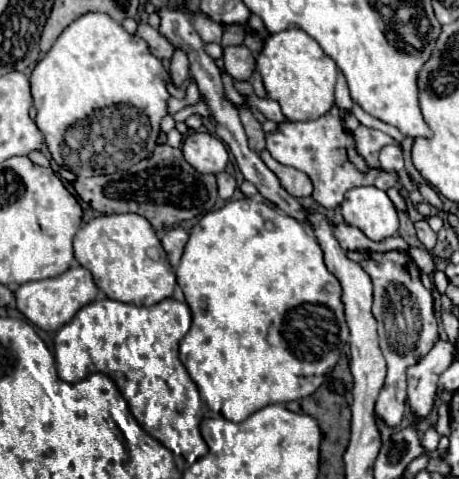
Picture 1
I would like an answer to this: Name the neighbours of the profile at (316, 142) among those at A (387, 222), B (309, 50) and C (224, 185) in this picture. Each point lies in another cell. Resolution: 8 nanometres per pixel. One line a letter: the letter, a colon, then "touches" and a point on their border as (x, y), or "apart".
A: touches (360, 186)
B: touches (310, 120)
C: apart

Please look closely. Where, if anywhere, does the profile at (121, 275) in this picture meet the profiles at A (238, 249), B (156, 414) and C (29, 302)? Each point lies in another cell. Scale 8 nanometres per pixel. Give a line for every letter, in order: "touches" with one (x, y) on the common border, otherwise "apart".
A: touches (175, 278)
B: touches (137, 304)
C: touches (91, 274)

